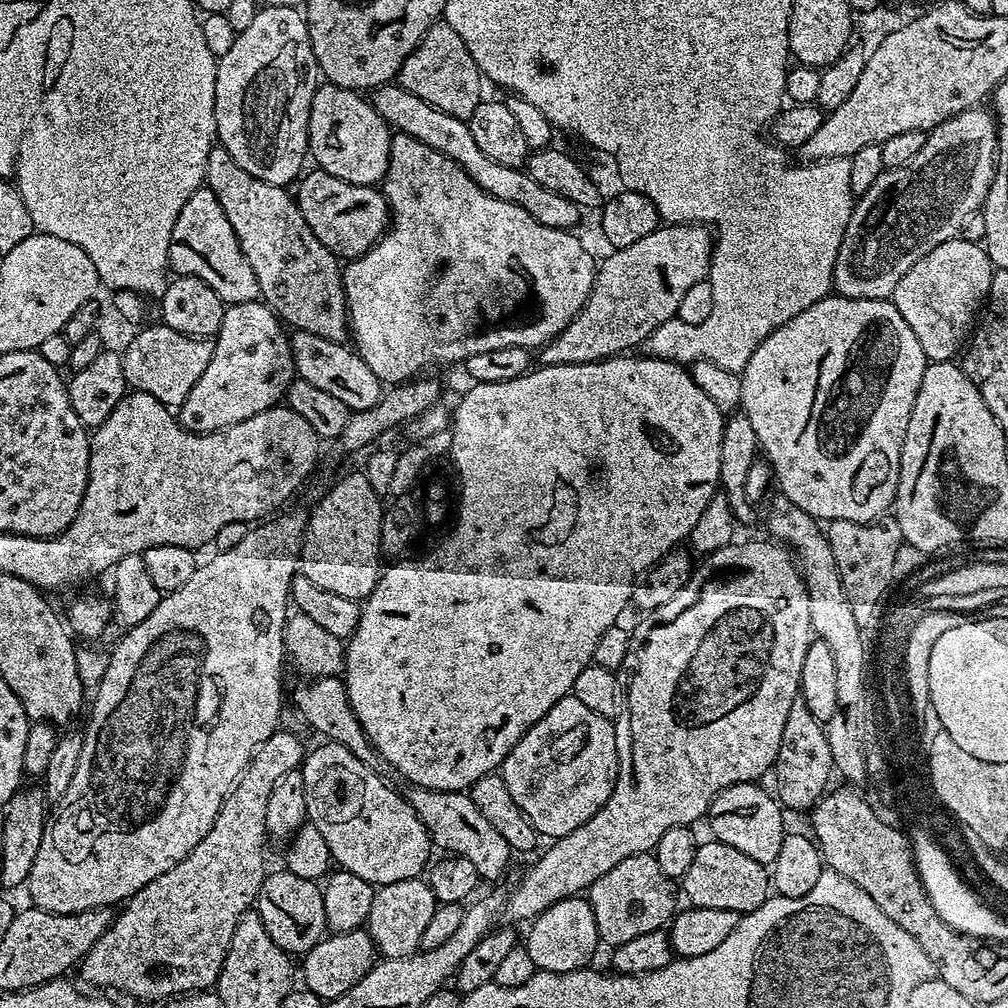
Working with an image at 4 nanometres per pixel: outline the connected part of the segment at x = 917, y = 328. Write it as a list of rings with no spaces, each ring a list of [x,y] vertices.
[[[964,239],[947,240],[942,242],[942,246],[934,246],[934,250],[927,252],[921,260],[914,262],[914,266],[910,266],[910,270],[906,270],[906,274],[902,274],[902,282],[898,282],[890,297],[898,314],[906,318],[906,326],[914,330],[914,338],[918,338],[924,355],[932,362],[951,361],[955,357],[952,355],[956,351],[957,355],[965,347],[977,323],[978,313],[988,298],[994,271],[992,259],[977,241],[976,245],[974,241]]]

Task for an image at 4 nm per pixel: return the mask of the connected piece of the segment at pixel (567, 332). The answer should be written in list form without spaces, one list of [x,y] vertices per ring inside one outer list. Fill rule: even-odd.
[[[664,224],[654,229],[650,234],[646,234],[646,238],[641,238],[639,242],[634,242],[634,246],[626,246],[609,251],[608,257],[604,261],[600,260],[595,276],[593,278],[593,288],[590,290],[589,298],[568,326],[561,333],[539,349],[541,365],[545,364],[589,364],[595,360],[606,360],[609,356],[627,353],[629,350],[636,350],[640,343],[647,338],[651,332],[656,332],[669,319],[675,317],[678,306],[682,302],[682,298],[686,295],[686,290],[690,290],[690,286],[694,286],[694,282],[702,282],[709,275],[712,266],[712,246],[714,236],[711,231],[703,224]]]

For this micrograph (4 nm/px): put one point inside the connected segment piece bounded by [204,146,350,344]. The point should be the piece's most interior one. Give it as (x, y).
(300, 280)

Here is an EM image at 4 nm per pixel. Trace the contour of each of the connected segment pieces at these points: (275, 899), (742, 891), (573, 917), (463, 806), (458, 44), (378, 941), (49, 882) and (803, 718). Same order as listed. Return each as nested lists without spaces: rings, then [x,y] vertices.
[[[287,870],[279,871],[269,871],[265,875],[256,895],[254,911],[262,918],[266,934],[274,938],[274,942],[283,952],[303,954],[324,939],[329,931],[321,885],[315,880],[307,880]]]
[[[705,839],[690,862],[690,870],[682,878],[682,896],[693,908],[713,908],[714,910],[734,910],[738,913],[753,912],[766,902],[770,895],[770,872],[754,858],[726,846],[720,840]]]
[[[583,895],[567,896],[554,906],[538,914],[527,925],[528,941],[526,947],[534,966],[541,972],[573,972],[589,967],[592,955],[601,947],[598,926],[594,922],[594,910]]]
[[[409,787],[406,792],[406,799],[409,806],[422,818],[426,826],[428,836],[432,839],[433,845],[445,853],[467,858],[478,870],[481,881],[496,880],[508,868],[508,863],[514,859],[512,847],[478,814],[478,806],[474,806],[471,795],[463,792],[443,792],[442,790],[430,790],[429,788]]]
[[[443,22],[432,24],[422,42],[418,42],[406,62],[402,62],[398,83],[410,90],[410,94],[418,94],[422,102],[430,102],[430,106],[459,120],[468,121],[482,99],[482,77],[474,58],[470,58],[470,50],[466,50],[466,42],[462,42],[450,25]]]
[[[424,878],[379,885],[373,894],[373,902],[366,921],[366,931],[374,942],[377,953],[385,960],[393,960],[410,956],[417,951],[437,903],[427,879]]]
[[[291,508],[287,509],[288,516],[276,514],[249,527],[246,538],[242,538],[242,542],[235,546],[230,546],[230,550],[212,554],[205,564],[204,561],[197,563],[194,574],[190,574],[184,585],[161,595],[158,606],[154,606],[154,614],[150,614],[146,622],[138,622],[138,626],[127,629],[123,633],[125,636],[117,642],[116,649],[108,660],[108,669],[96,688],[92,721],[88,728],[83,729],[84,745],[82,758],[78,758],[78,770],[74,770],[74,778],[70,781],[66,794],[62,794],[62,798],[51,805],[42,843],[38,846],[38,855],[34,858],[34,866],[30,866],[26,891],[32,899],[29,901],[35,907],[54,914],[78,914],[91,908],[120,906],[138,894],[146,882],[154,882],[158,874],[166,874],[166,870],[178,866],[178,862],[182,862],[182,858],[186,858],[190,850],[194,850],[194,846],[206,838],[210,826],[214,826],[214,818],[218,818],[225,798],[250,762],[252,751],[262,746],[262,742],[266,742],[266,738],[270,738],[270,734],[281,727],[280,667],[286,664],[284,622],[290,608],[292,578],[298,572],[300,541],[304,538],[304,525],[308,522],[308,512],[305,509]]]
[[[799,698],[790,702],[790,714],[786,714],[782,746],[778,746],[778,758],[774,765],[775,776],[774,795],[780,801],[781,808],[789,813],[807,813],[815,808],[820,797],[829,791],[828,779],[834,776],[830,742],[826,742],[824,724],[818,718],[814,718],[810,710],[806,710],[806,702]]]

